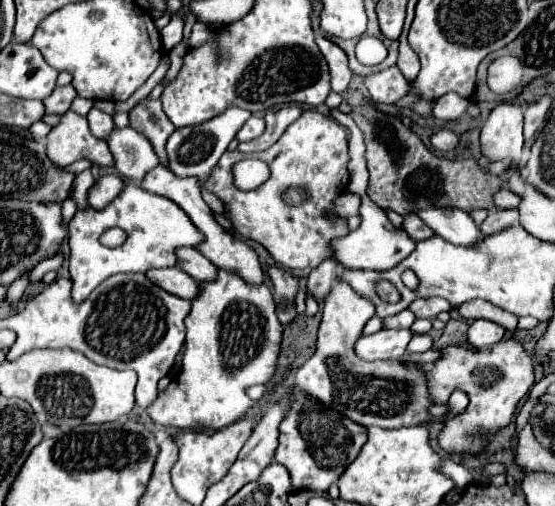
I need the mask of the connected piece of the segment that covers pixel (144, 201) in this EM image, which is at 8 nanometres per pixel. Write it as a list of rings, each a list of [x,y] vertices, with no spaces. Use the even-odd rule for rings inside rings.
[[[131,181],[125,185],[123,193],[105,209],[79,211],[69,221],[69,275],[73,281],[73,301],[81,303],[83,299],[87,299],[99,283],[103,283],[115,273],[145,273],[149,269],[175,267],[175,251],[179,247],[197,247],[199,243],[203,243],[201,231],[191,223],[191,219],[177,203],[161,195],[153,195],[145,191],[139,183]],[[111,227],[121,227],[127,233],[127,241],[121,247],[109,249],[101,245],[101,233]]]

